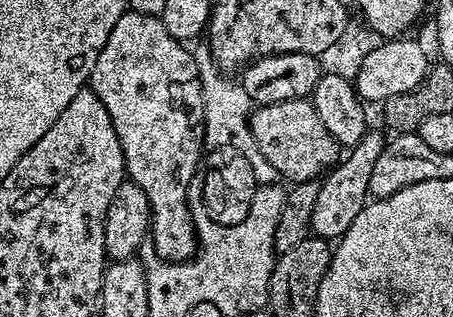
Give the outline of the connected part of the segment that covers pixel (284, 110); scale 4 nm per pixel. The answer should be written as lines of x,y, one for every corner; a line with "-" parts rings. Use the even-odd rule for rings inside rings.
295,99
281,103
260,105
251,113
250,124
254,141
262,151
269,168
285,175
292,183
307,179
319,180
329,169
342,159
340,142
322,125
322,117
308,99

